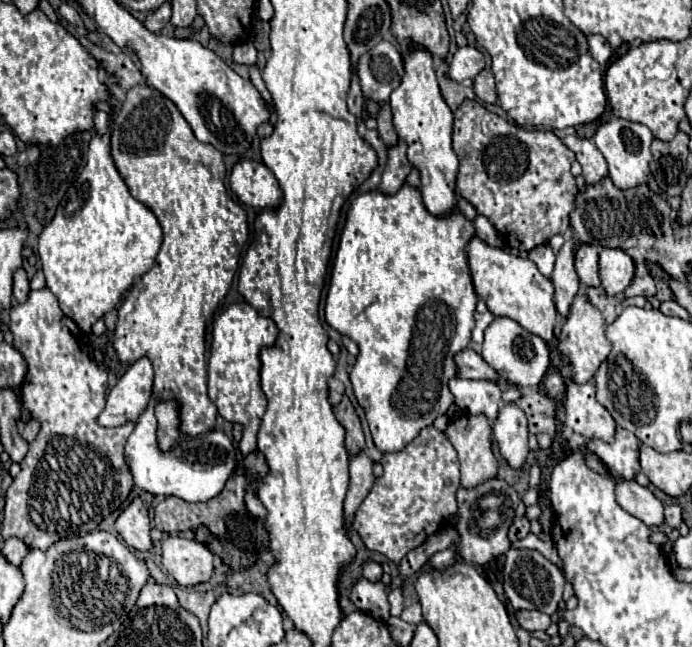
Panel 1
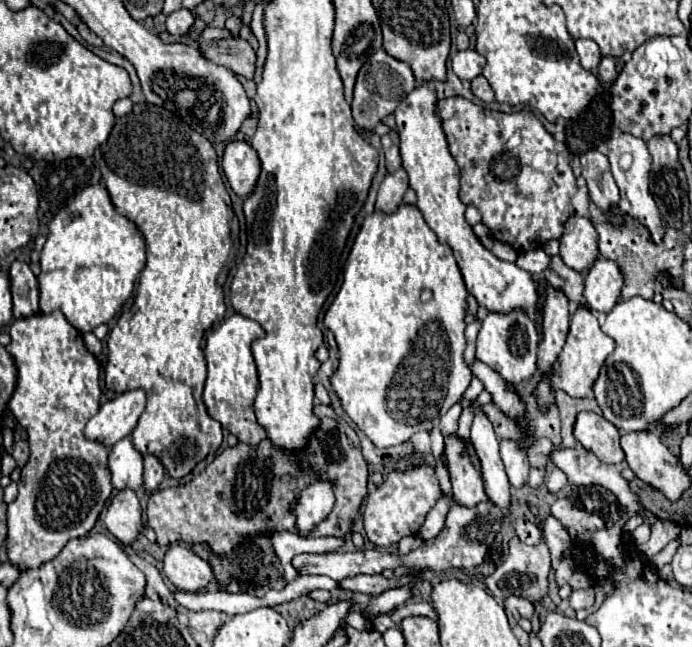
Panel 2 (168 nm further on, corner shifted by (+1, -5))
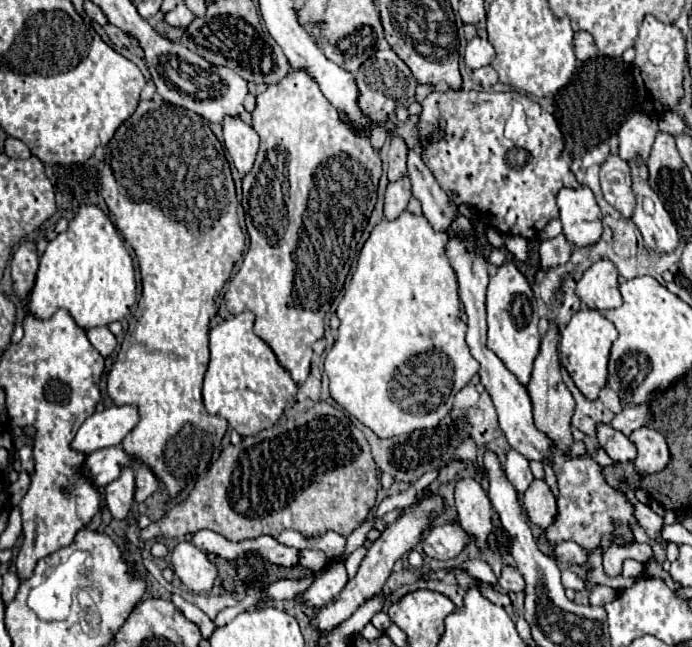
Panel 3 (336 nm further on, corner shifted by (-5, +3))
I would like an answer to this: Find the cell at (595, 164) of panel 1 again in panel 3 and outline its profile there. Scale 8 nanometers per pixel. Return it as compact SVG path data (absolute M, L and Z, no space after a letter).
M609 156L601 166L601 190L605 200L629 220L635 210L635 192L631 190L631 168L619 156Z

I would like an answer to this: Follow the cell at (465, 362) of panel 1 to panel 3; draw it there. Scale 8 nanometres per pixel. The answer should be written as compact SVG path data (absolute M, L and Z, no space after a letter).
M581 308L577 314L573 314L569 324L561 332L561 344L559 344L561 360L567 366L571 380L587 400L597 400L599 390L607 384L609 348L615 338L617 338L615 326L599 310L591 308Z

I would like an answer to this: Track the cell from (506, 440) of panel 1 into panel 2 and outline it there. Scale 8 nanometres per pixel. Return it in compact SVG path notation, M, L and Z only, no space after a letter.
M501 440L499 446L501 446L501 460L505 464L511 486L515 486L515 488L523 486L527 482L529 460L527 460L527 454L525 454L521 442L519 440Z

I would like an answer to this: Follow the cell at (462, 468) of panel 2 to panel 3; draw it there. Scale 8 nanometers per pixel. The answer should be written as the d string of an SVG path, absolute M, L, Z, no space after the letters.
M465 478L457 482L455 506L459 514L459 526L475 538L481 550L487 548L487 534L491 532L491 502L477 480Z

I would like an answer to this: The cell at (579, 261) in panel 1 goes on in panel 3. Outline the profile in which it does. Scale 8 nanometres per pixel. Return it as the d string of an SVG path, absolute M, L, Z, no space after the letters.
M587 186L563 188L557 194L565 238L575 246L595 244L601 236L601 210Z

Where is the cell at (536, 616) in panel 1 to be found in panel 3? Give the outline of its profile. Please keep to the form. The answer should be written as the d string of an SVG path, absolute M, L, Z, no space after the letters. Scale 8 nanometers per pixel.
M503 566L503 568L501 568L499 586L501 586L503 590L509 590L509 592L523 592L523 590L525 590L523 576L517 572L515 566Z

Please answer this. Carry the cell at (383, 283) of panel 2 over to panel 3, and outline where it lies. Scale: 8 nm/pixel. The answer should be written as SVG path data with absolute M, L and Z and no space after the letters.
M403 212L397 220L391 220L391 222L383 220L381 224L377 224L373 228L371 236L367 238L365 246L361 248L361 256L357 260L357 270L351 278L349 288L343 294L343 300L337 306L337 316L341 320L341 326L339 326L339 334L337 334L333 348L325 356L325 374L329 376L329 392L331 392L331 398L339 406L343 406L363 426L371 428L379 438L411 434L413 430L419 430L419 428L435 428L439 424L439 420L443 420L449 414L449 410L453 406L453 394L459 392L479 370L479 362L475 362L475 358L471 358L471 352L467 350L467 342L465 342L467 326L459 318L457 276L445 254L445 242L447 242L447 236L443 232L435 232L423 216Z

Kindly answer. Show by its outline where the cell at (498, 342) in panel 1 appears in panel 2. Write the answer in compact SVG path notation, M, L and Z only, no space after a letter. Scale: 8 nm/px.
M521 310L509 314L489 312L483 318L483 326L477 336L477 360L485 362L489 368L497 370L507 382L521 382L533 376L537 370L537 346L539 336L535 324Z

